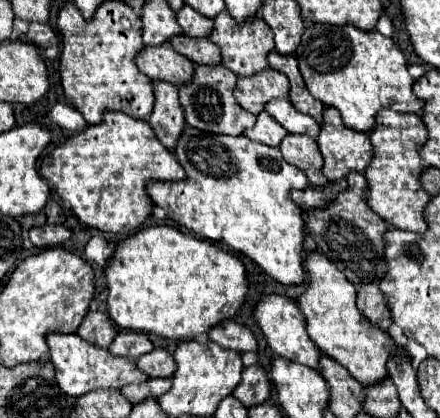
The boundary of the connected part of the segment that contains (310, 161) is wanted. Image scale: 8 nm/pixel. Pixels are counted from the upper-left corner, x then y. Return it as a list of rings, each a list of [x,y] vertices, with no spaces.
[[[290,133],[280,143],[280,151],[290,165],[306,173],[314,187],[326,187],[330,183],[322,173],[322,153],[318,153],[316,139],[308,135]]]

